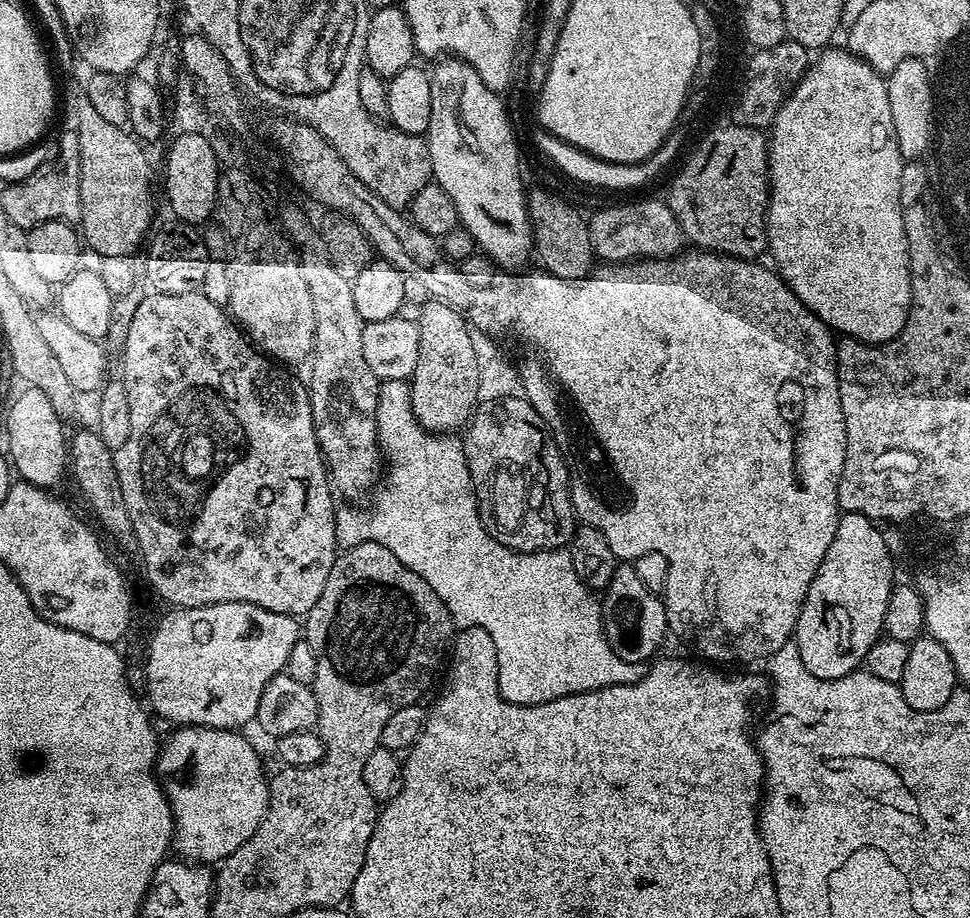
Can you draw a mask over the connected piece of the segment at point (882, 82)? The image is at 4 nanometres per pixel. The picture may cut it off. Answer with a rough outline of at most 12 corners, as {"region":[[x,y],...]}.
{"region":[[815,57],[770,125],[768,250],[833,333],[904,331],[887,79]]}

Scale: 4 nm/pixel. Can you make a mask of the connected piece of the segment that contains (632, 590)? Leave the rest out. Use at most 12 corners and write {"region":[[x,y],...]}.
{"region":[[631,563],[602,589],[606,642],[644,664],[669,635],[663,599]]}

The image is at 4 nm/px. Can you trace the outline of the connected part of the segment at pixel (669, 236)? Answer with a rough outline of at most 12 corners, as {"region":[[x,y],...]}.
{"region":[[660,200],[587,217],[604,262],[667,260],[680,224]]}

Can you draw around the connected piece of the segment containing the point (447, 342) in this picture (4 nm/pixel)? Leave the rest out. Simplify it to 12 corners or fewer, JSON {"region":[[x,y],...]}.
{"region":[[424,303],[414,418],[456,434],[480,400],[471,329]]}

